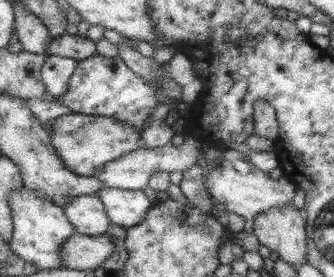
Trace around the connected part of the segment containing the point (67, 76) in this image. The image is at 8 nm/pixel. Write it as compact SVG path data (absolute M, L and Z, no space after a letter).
M46 56L42 77L47 90L53 95L53 99L59 98L69 90L69 83L78 68L78 61L65 56Z

